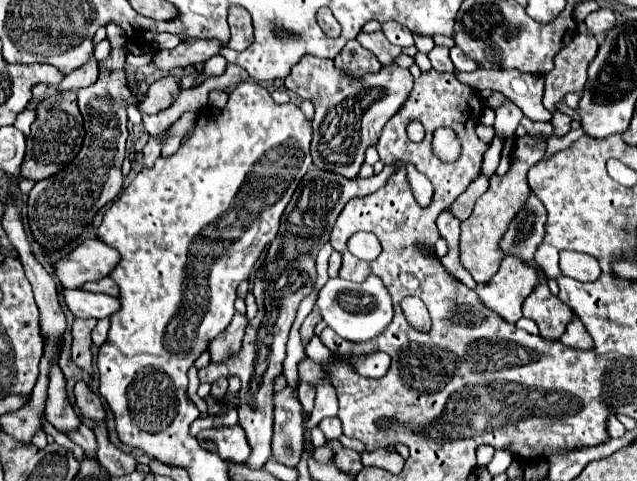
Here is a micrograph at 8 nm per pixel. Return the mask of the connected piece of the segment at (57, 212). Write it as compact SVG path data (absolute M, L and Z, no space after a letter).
M116 23L106 25L108 41L112 45L110 55L100 61L100 77L94 85L78 89L78 107L84 117L84 141L78 155L66 169L60 169L54 177L38 181L28 193L28 223L34 241L44 249L60 249L80 237L84 227L92 223L100 207L114 201L122 191L122 161L126 145L126 105L138 105L134 91L126 85L124 73L124 43L126 35Z

